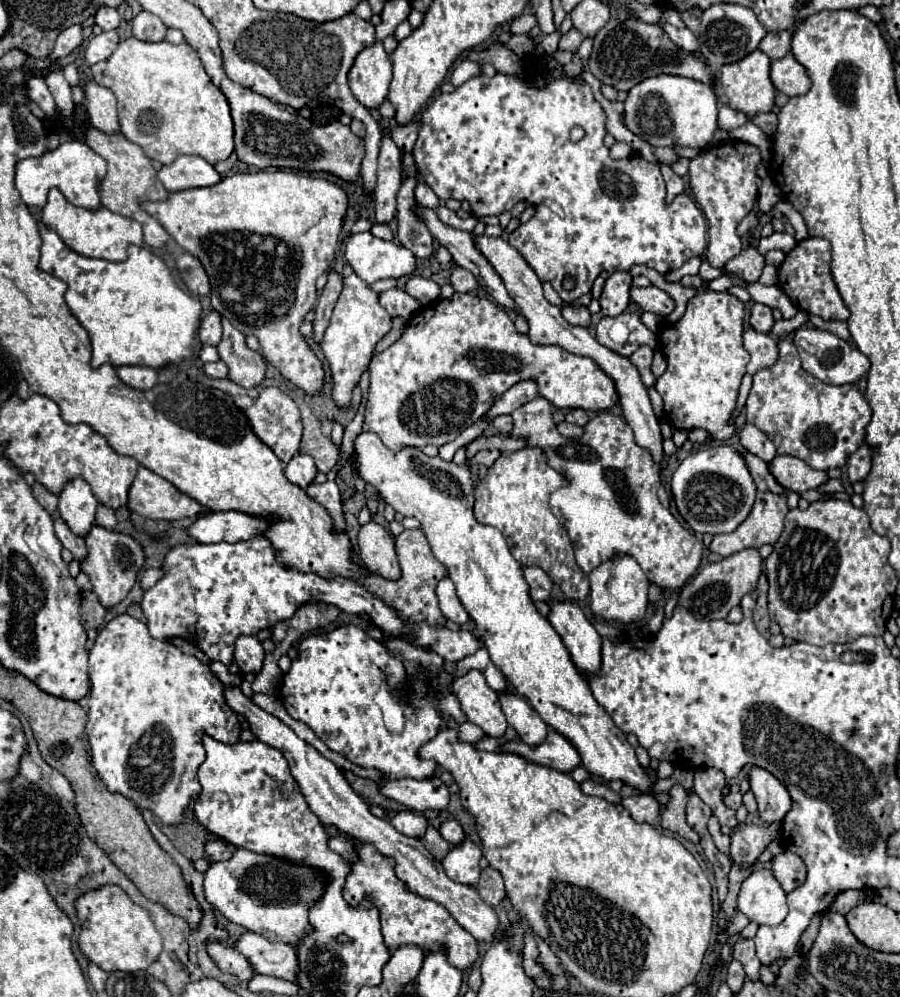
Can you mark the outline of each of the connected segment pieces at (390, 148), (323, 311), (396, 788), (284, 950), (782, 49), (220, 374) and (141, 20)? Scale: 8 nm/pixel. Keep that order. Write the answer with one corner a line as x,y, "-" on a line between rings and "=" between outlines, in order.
384,132
378,156
378,184
374,190
378,224
388,224
396,214
396,194
402,182
400,158
402,150
388,138
388,132
=
334,270
328,274
328,282
318,298
318,304
316,304
316,318
312,322
314,326
314,342
322,342
322,336
324,336
324,330
328,328
328,322
330,322
330,316
332,316
332,310
334,310
334,304
340,296
340,290
342,290
342,276
336,274
=
430,776
426,780
402,778
394,782
384,782
380,792
410,810
444,810
450,802
448,786
440,780
440,776
=
244,932
236,940
236,950
246,956
256,974
274,976
282,980
294,980
298,970
296,950
284,942
270,942
260,934
=
784,30
784,32
768,32
762,42
760,42
760,50
766,52
770,56
770,60
778,60
778,58
784,58
788,52
790,52
790,30
=
222,360
212,362
212,364
204,364
202,370
204,370
204,374
208,378
226,378
228,376
228,368
226,368
226,364
=
142,10
132,18
132,36
144,42
162,42
166,36
166,26
158,16

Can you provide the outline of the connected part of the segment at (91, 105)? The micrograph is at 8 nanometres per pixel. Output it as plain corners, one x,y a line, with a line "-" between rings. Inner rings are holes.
88,82
84,104
92,126
104,130
104,134
120,134
116,98
108,88
98,86
96,82

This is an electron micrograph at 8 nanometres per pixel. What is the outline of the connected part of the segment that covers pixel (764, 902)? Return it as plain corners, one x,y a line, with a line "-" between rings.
754,870
740,888
738,910
750,922
778,926
786,914
786,894
770,870

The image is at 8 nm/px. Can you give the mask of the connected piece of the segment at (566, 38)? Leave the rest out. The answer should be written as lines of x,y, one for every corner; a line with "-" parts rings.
572,28
568,34
564,34
564,36
560,38
558,48
562,48
562,50
570,50
570,52
576,52
578,46
582,44
582,40
584,40
584,36
582,36
576,28

